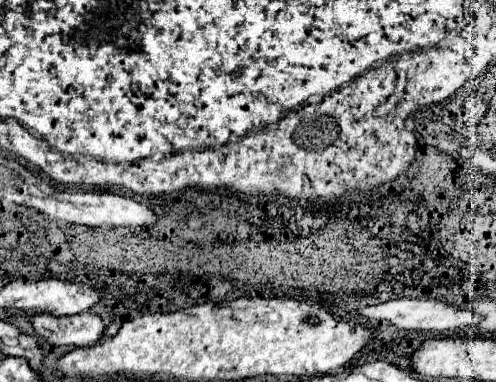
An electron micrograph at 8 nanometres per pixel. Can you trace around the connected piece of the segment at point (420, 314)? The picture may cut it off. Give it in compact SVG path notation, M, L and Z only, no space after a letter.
M397 298L397 300L389 300L385 304L377 304L377 306L367 306L363 310L359 310L361 316L365 316L367 320L375 320L375 322L389 322L397 328L403 330L425 330L425 332L445 332L445 330L461 330L467 326L475 326L479 324L479 314L471 308L459 308L459 306L451 306L447 302L439 302L439 300L411 300L411 298Z

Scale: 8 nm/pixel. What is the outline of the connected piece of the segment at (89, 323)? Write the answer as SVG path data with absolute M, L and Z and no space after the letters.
M91 312L77 316L39 314L31 318L31 324L37 336L47 340L51 346L91 346L105 330L103 320Z

